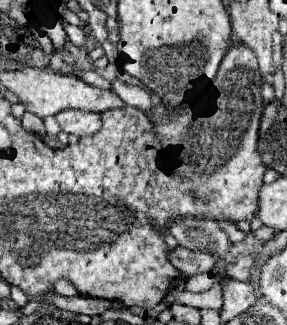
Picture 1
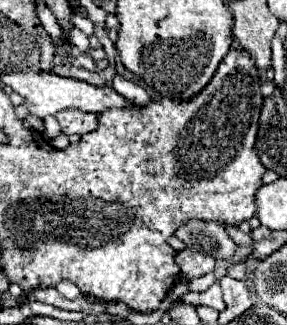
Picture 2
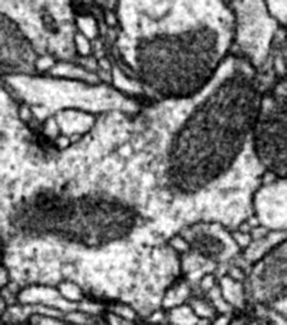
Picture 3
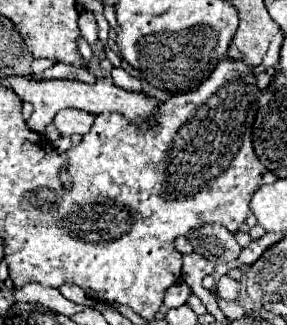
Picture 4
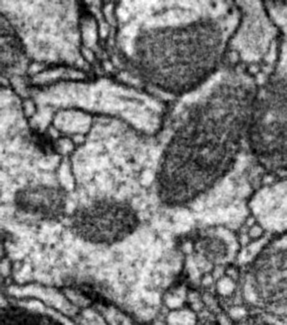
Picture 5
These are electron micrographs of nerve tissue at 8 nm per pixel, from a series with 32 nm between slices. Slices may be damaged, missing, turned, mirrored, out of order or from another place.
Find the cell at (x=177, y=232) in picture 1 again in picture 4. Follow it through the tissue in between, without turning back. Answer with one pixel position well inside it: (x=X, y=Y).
(x=218, y=244)

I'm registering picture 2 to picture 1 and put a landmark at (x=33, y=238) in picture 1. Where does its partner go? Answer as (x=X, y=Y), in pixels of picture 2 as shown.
(x=33, y=238)

